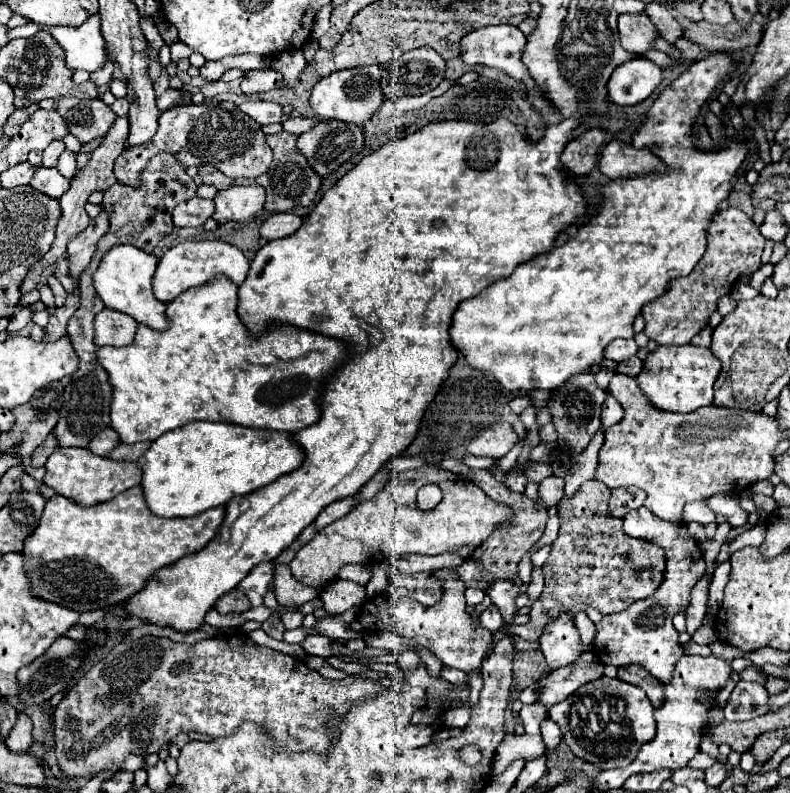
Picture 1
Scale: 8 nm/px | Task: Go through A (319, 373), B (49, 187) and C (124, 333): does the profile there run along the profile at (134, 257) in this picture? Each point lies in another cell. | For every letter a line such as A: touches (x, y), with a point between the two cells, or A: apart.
A: touches (155, 328)
B: apart
C: touches (123, 312)

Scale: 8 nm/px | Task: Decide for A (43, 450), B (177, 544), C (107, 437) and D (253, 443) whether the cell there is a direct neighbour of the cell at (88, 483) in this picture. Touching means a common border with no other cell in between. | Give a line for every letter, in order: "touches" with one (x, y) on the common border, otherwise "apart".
A: touches (48, 456)
B: touches (97, 502)
C: touches (94, 452)
D: touches (141, 472)

